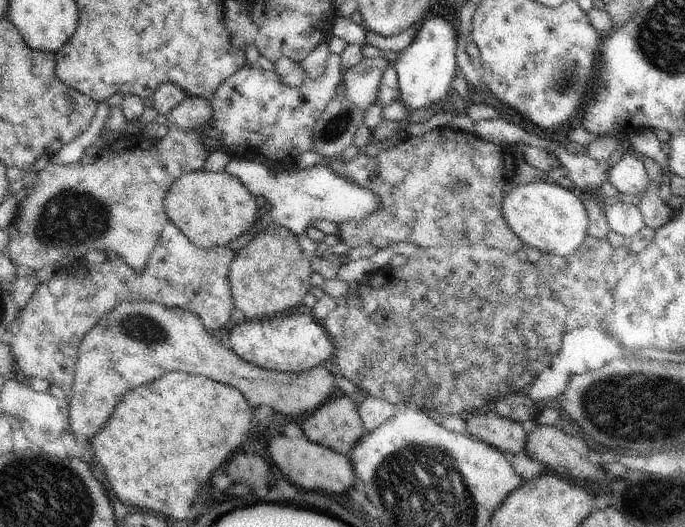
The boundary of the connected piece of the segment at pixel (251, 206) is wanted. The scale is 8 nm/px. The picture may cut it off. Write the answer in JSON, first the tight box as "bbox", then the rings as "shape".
{"bbox":[163,171,258,248],"shape":[[[196,171],[180,176],[170,185],[163,205],[168,220],[172,221],[192,244],[204,248],[226,247],[228,242],[251,230],[258,208],[256,196],[239,178],[226,171]]]}

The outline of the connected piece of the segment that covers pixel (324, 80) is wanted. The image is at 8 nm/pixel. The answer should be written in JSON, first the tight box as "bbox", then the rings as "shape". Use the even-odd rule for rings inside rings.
{"bbox":[213,53,341,172],"shape":[[[330,53],[326,70],[316,80],[306,79],[298,87],[289,87],[272,71],[263,71],[258,67],[240,67],[232,76],[229,76],[214,94],[213,126],[222,132],[225,148],[222,149],[232,158],[246,158],[263,164],[273,172],[281,172],[292,166],[304,152],[308,152],[313,145],[313,128],[324,112],[328,101],[336,94],[336,87],[341,84],[341,53]]]}

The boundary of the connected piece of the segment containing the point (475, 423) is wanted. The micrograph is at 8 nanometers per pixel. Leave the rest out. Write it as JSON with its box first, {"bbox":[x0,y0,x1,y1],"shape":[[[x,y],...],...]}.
{"bbox":[467,409,527,453],"shape":[[[493,409],[480,411],[467,418],[467,434],[502,452],[523,453],[527,434],[520,423],[498,416]]]}

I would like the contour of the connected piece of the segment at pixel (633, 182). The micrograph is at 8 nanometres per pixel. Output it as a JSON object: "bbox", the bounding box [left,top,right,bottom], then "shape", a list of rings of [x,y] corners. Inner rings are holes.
{"bbox":[608,154,651,196],"shape":[[[622,154],[621,159],[611,168],[608,181],[622,194],[641,196],[649,187],[651,178],[643,160],[630,154]]]}

